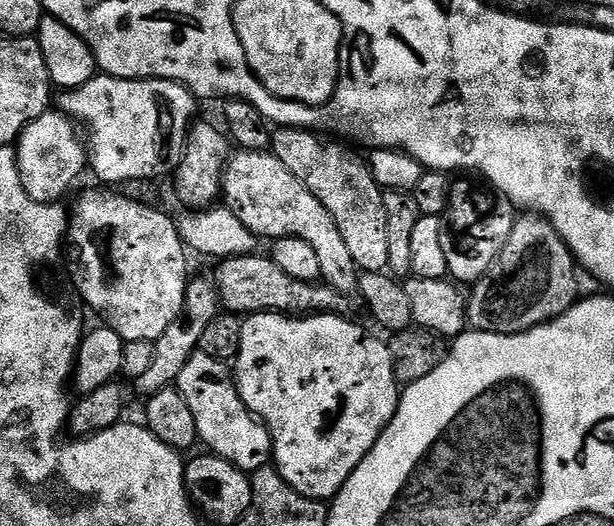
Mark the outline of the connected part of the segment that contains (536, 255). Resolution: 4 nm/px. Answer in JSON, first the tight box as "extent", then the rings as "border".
{"extent":[465,213,577,335],"border":[[[526,213],[514,223],[514,228],[511,229],[510,235],[505,236],[504,242],[498,248],[498,254],[494,256],[494,261],[491,263],[490,268],[486,271],[486,276],[483,279],[479,279],[477,283],[473,284],[472,290],[474,291],[465,300],[466,305],[466,321],[467,324],[475,331],[483,331],[484,333],[492,333],[493,335],[519,335],[525,331],[531,331],[534,327],[539,327],[541,323],[549,323],[551,319],[556,319],[558,316],[565,313],[569,307],[573,307],[576,298],[577,291],[573,284],[573,279],[571,279],[572,265],[576,262],[574,255],[571,251],[566,248],[566,243],[558,236],[555,229],[551,224],[539,217],[534,213]]]}

